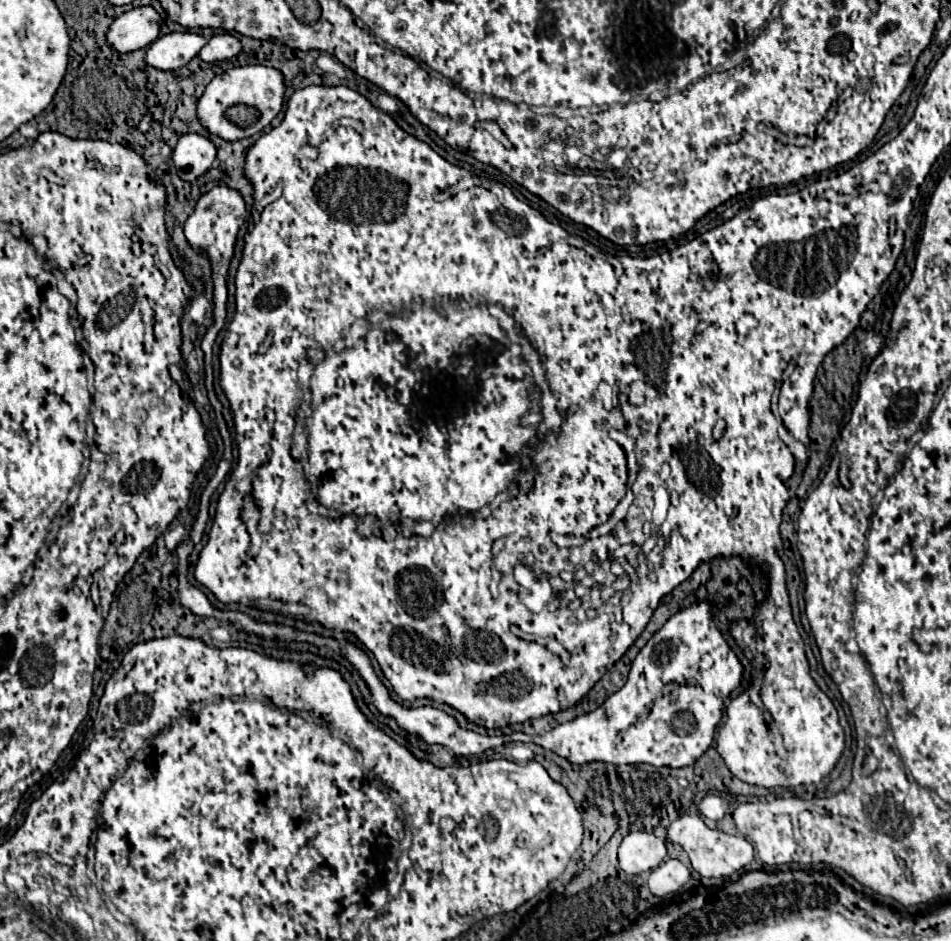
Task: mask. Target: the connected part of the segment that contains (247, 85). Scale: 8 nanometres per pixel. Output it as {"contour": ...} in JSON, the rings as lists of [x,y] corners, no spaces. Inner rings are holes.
{"contour":[[[237,66],[231,68],[219,76],[215,76],[207,86],[203,96],[197,102],[197,118],[199,122],[215,136],[227,140],[227,142],[237,142],[243,138],[251,138],[253,134],[261,132],[265,126],[269,126],[269,122],[281,112],[283,106],[283,94],[285,94],[285,84],[283,84],[283,76],[279,70],[275,68],[267,68],[267,66]],[[233,104],[247,104],[259,110],[259,120],[247,128],[247,130],[239,130],[237,126],[231,126],[225,120],[225,110]]]}

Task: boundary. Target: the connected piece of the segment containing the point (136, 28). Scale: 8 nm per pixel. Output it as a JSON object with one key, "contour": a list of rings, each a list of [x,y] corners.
{"contour":[[[139,6],[123,12],[109,26],[105,40],[107,46],[119,54],[147,48],[161,30],[161,18],[151,6]]]}

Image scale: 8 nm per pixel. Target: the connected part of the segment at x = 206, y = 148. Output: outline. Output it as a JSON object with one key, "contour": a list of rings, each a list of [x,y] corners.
{"contour":[[[185,134],[179,138],[177,146],[173,148],[171,158],[179,178],[185,182],[193,182],[211,168],[215,154],[217,150],[211,144],[211,140],[199,134]]]}

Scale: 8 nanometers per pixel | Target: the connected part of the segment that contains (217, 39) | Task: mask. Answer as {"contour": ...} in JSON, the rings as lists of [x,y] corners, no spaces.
{"contour":[[[223,32],[223,34],[215,34],[199,52],[199,58],[203,62],[219,62],[219,60],[227,60],[227,58],[233,58],[241,52],[241,42]]]}

